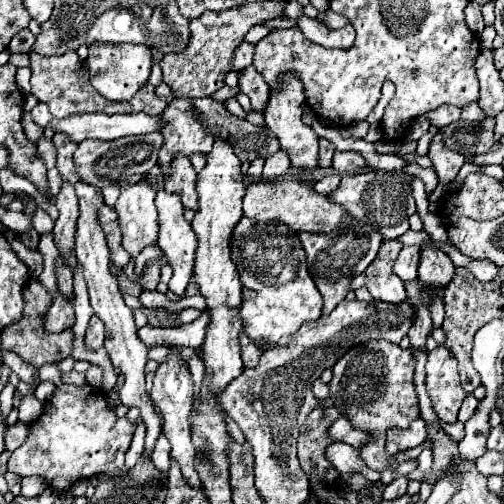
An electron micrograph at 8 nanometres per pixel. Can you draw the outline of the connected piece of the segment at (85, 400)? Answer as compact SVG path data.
M73 384L59 386L51 404L53 406L31 424L23 446L11 454L7 462L9 472L19 476L41 476L53 490L65 492L77 480L97 474L113 474L123 468L123 458L137 426L135 422L117 418L99 390Z

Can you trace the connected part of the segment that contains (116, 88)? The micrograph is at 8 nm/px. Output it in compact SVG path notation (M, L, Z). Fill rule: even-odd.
M91 44L89 46L89 58L87 58L87 66L89 66L89 74L91 74L91 84L93 88L105 96L107 100L127 100L133 98L133 94L137 94L137 90L141 86L147 84L149 76L151 76L151 66L153 66L153 58L151 58L151 50L145 44Z

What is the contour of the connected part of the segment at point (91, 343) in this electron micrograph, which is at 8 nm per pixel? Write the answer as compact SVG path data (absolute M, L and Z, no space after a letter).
M93 316L85 334L85 346L89 350L99 350L103 346L103 338L105 338L105 326L97 316Z

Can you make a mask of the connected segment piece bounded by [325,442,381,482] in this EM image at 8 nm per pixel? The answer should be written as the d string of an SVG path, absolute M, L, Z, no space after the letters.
M331 442L327 448L325 448L325 458L341 472L341 474L363 474L367 480L371 482L377 482L381 479L379 472L373 472L369 468L365 468L361 462L359 462L359 454L353 446L345 444L345 442Z

